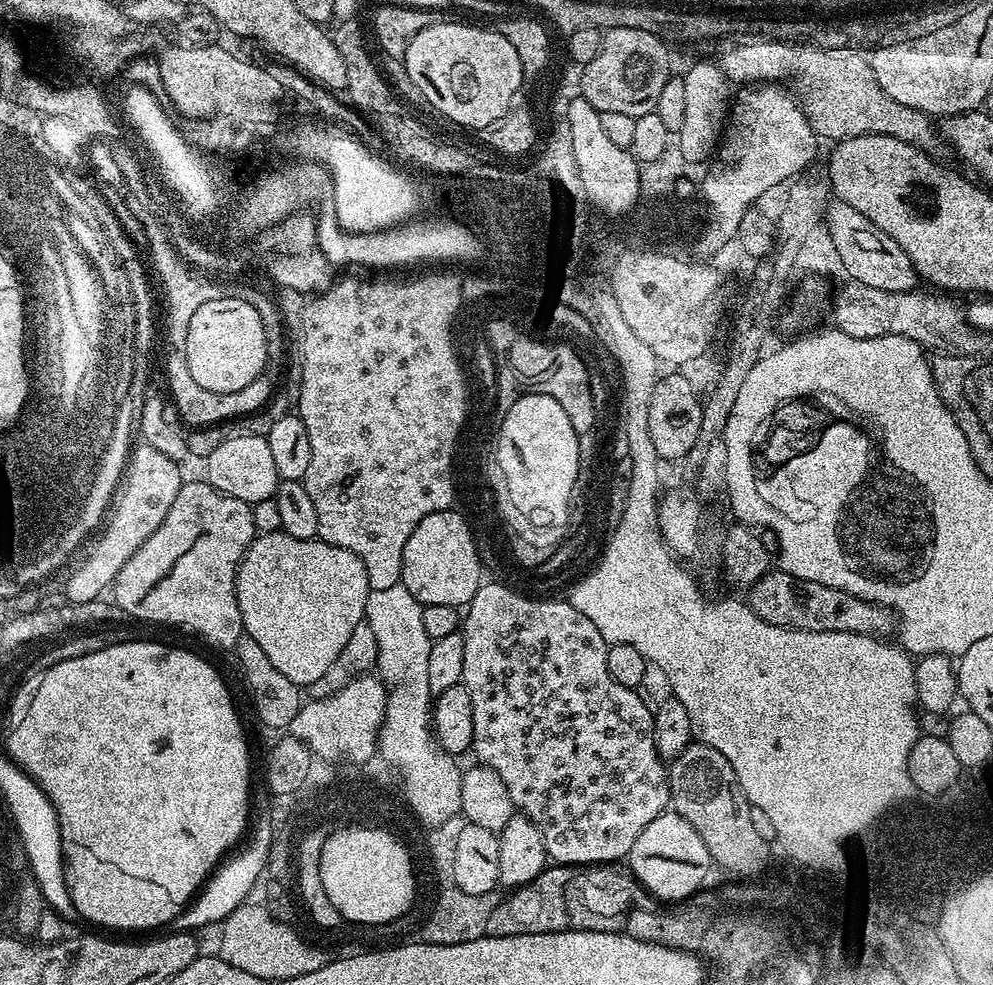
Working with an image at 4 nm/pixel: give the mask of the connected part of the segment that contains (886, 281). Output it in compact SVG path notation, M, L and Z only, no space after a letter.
M836 200L829 207L825 214L826 222L829 223L831 241L834 242L835 249L838 250L839 257L842 258L844 267L843 275L849 281L874 286L874 290L894 290L895 292L911 292L917 287L918 277L916 268L900 246L866 214L858 214L854 206L846 206L846 202Z

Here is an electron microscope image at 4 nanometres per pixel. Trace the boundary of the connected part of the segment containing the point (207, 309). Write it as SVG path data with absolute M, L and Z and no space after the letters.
M238 297L218 298L217 301L208 301L194 310L194 316L184 329L182 347L194 382L198 382L198 386L206 390L215 392L233 392L242 390L242 386L250 386L250 382L257 380L265 371L264 364L269 363L267 334L264 333L263 320L254 305Z

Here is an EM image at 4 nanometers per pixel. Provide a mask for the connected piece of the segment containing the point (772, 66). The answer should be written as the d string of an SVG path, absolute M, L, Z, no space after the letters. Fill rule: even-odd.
M757 39L732 46L724 56L722 71L729 81L737 80L740 86L786 82L813 133L820 138L825 136L831 142L851 136L882 134L928 150L938 140L933 121L923 112L902 106L902 102L894 102L894 98L885 94L882 86L878 86L878 78L874 78L869 57L855 48L815 48L809 44L783 44Z

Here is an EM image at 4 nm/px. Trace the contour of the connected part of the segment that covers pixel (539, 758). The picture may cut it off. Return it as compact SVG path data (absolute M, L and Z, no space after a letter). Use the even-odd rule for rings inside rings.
M481 583L474 598L466 605L466 615L462 620L464 637L464 658L462 660L462 682L470 690L470 706L474 706L474 738L471 751L476 752L476 760L481 765L492 768L505 783L506 790L515 807L528 816L538 826L544 838L544 848L557 865L604 866L609 862L620 862L627 857L634 846L638 834L654 822L663 812L669 811L672 791L669 788L669 769L660 759L654 736L654 712L639 695L637 689L627 688L614 678L606 666L608 641L602 638L598 626L586 618L567 599L531 600L504 584Z

